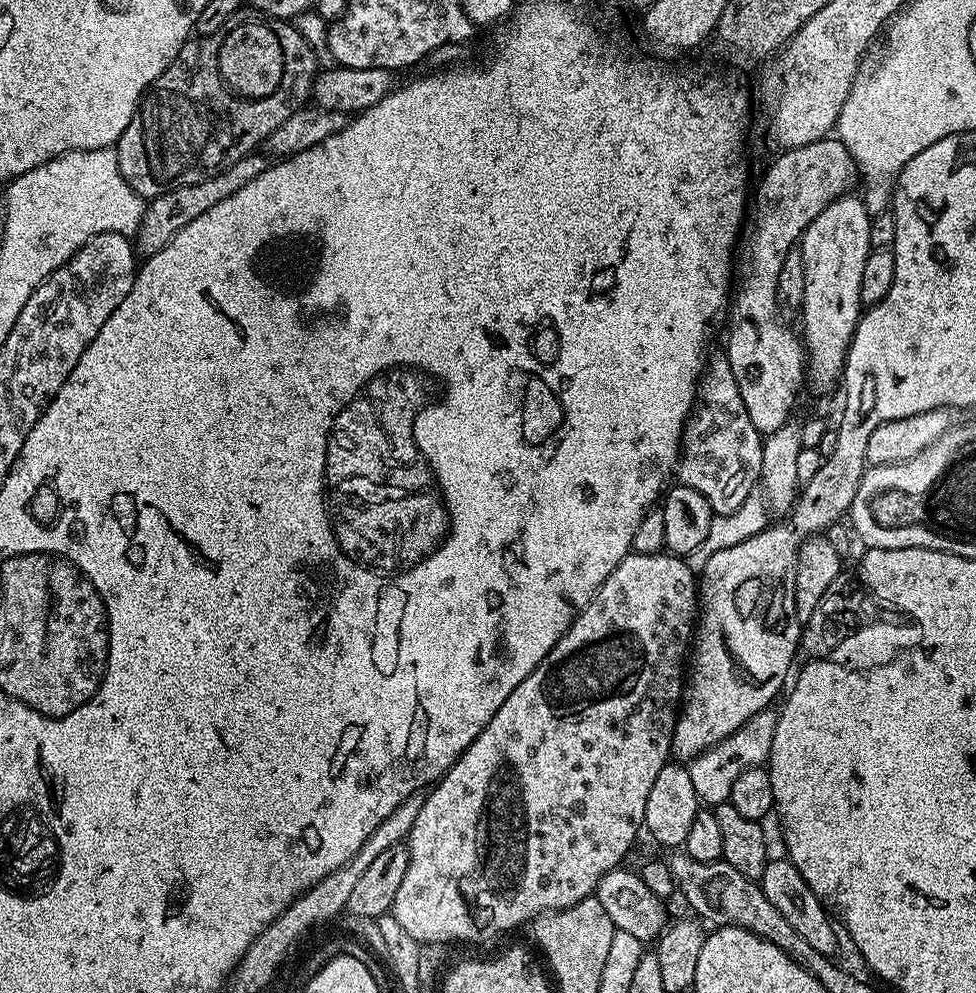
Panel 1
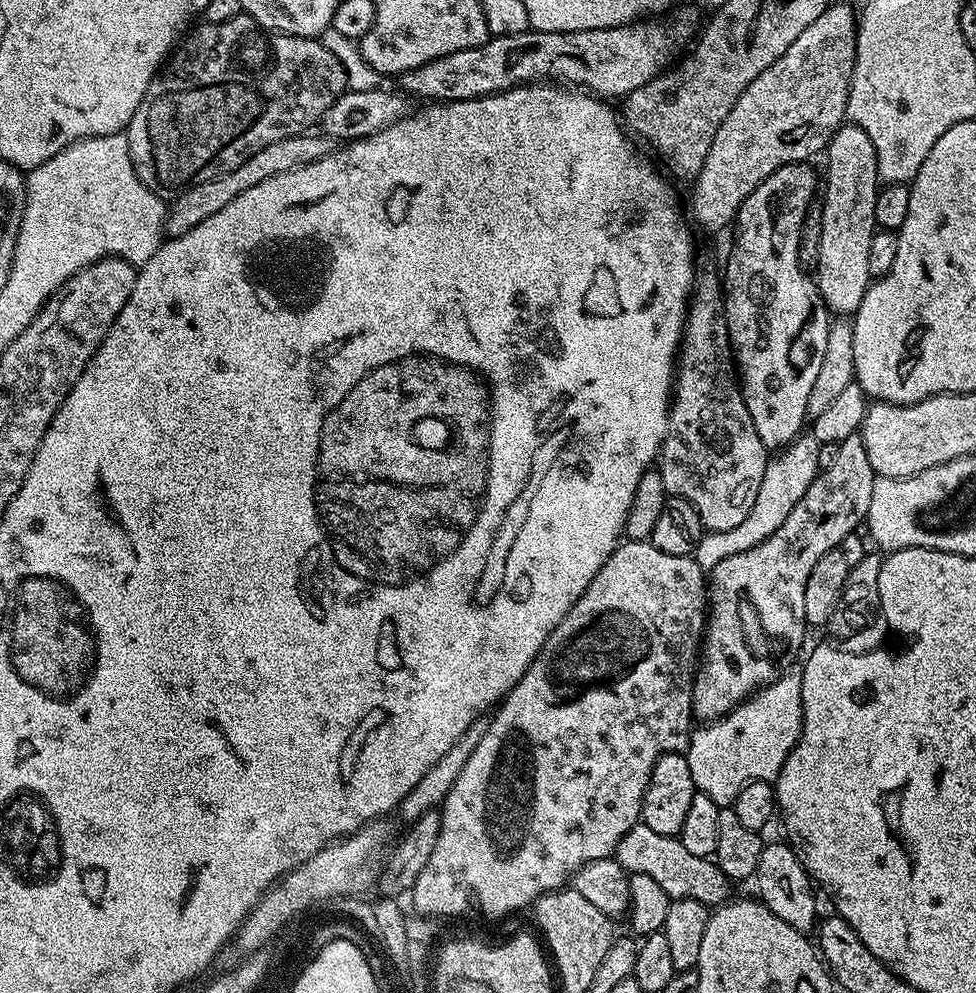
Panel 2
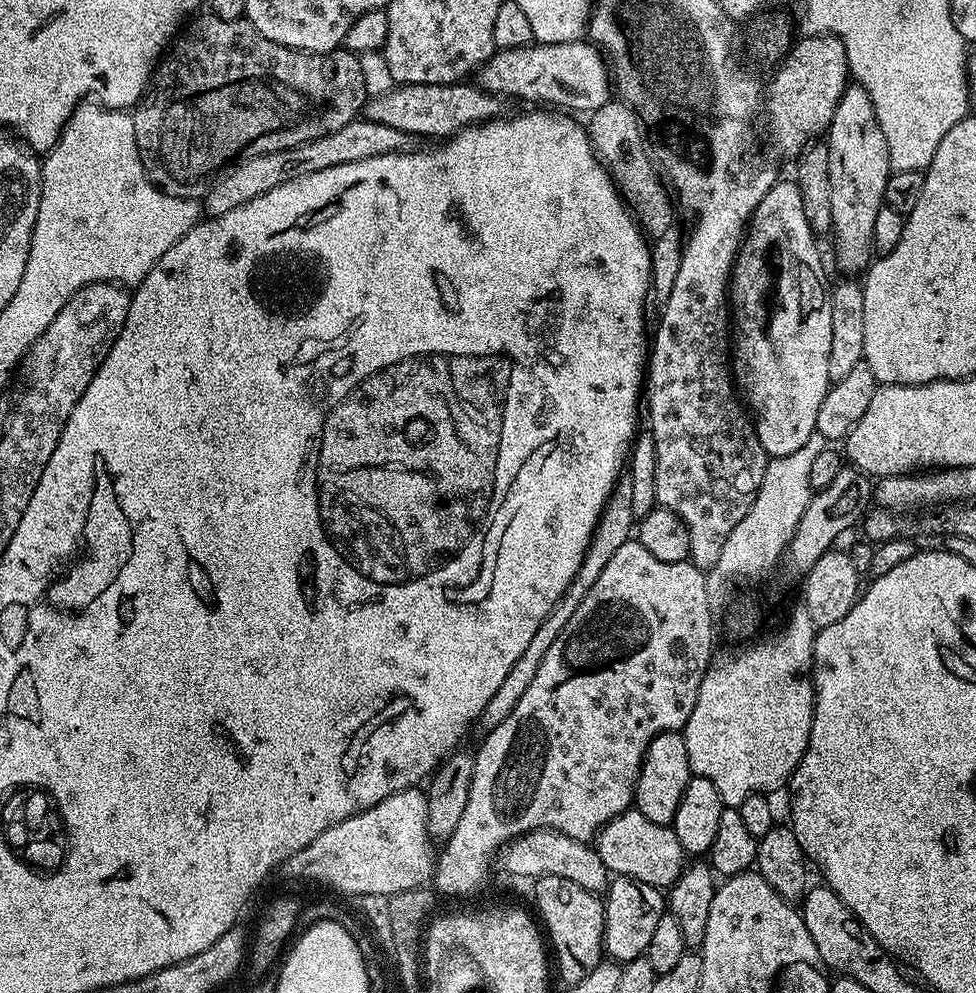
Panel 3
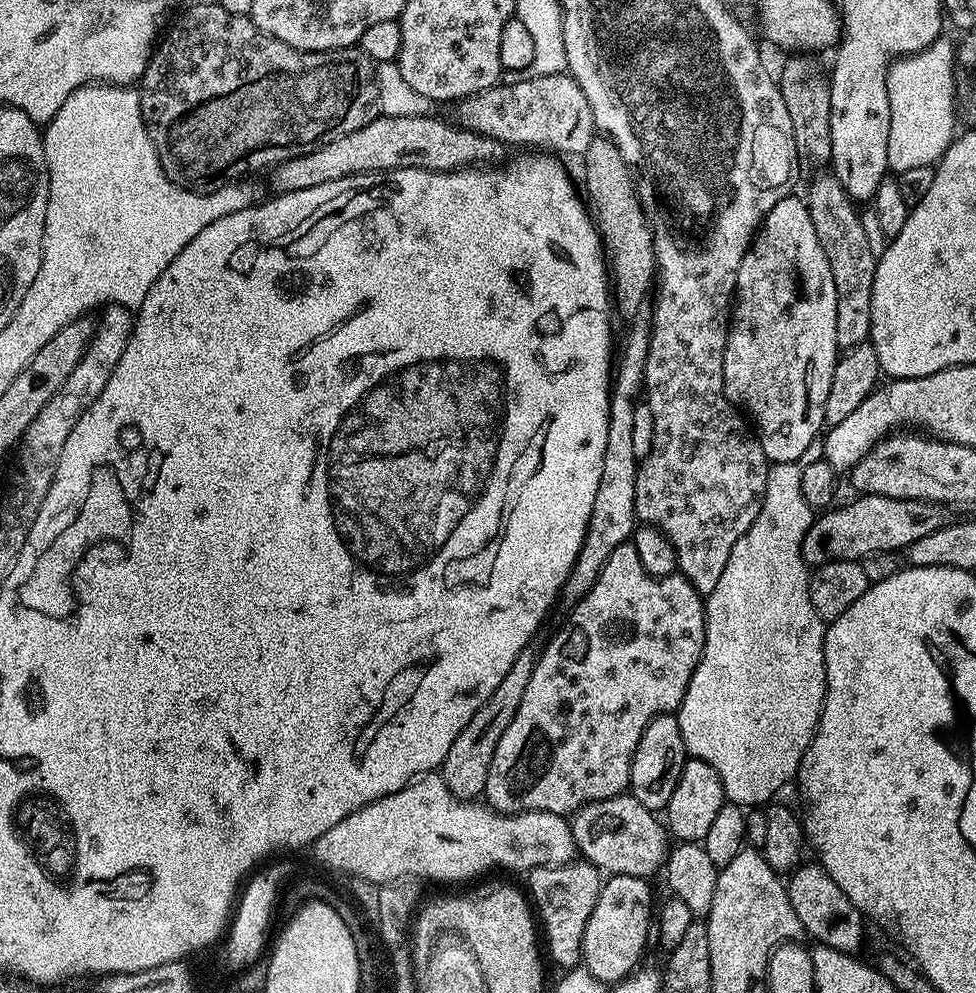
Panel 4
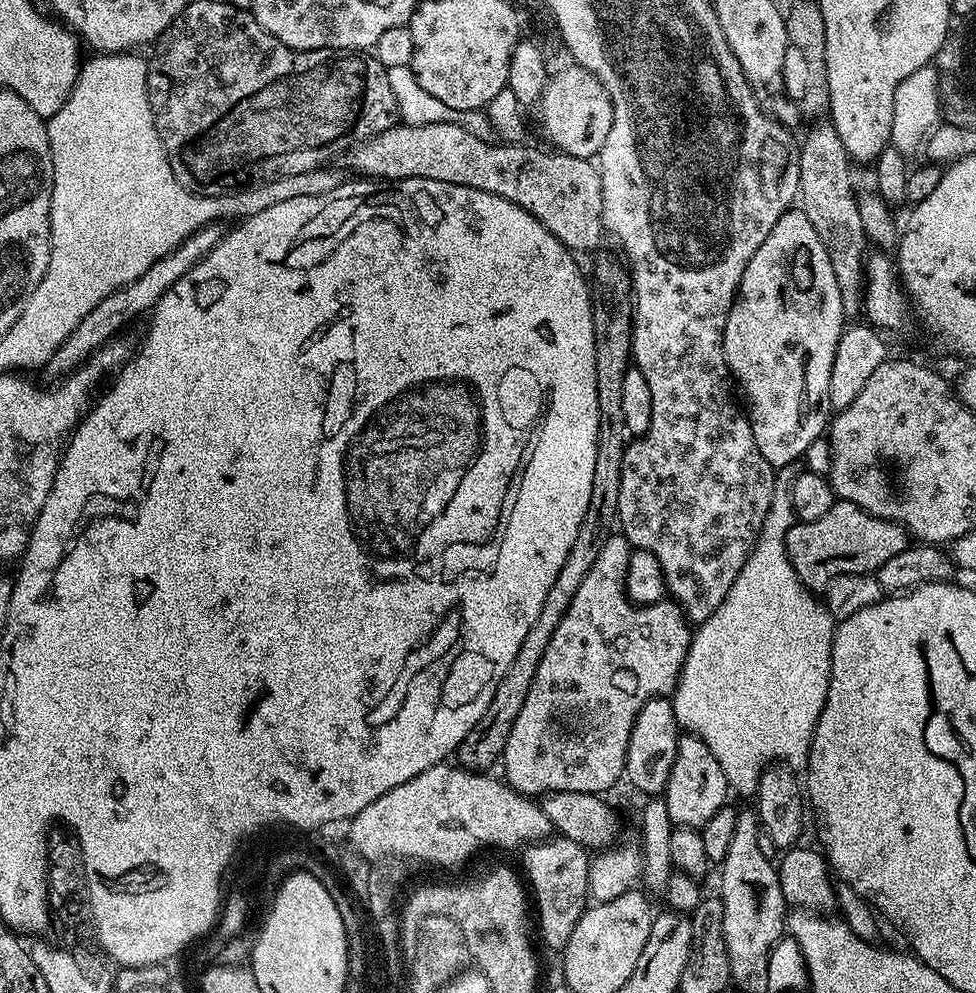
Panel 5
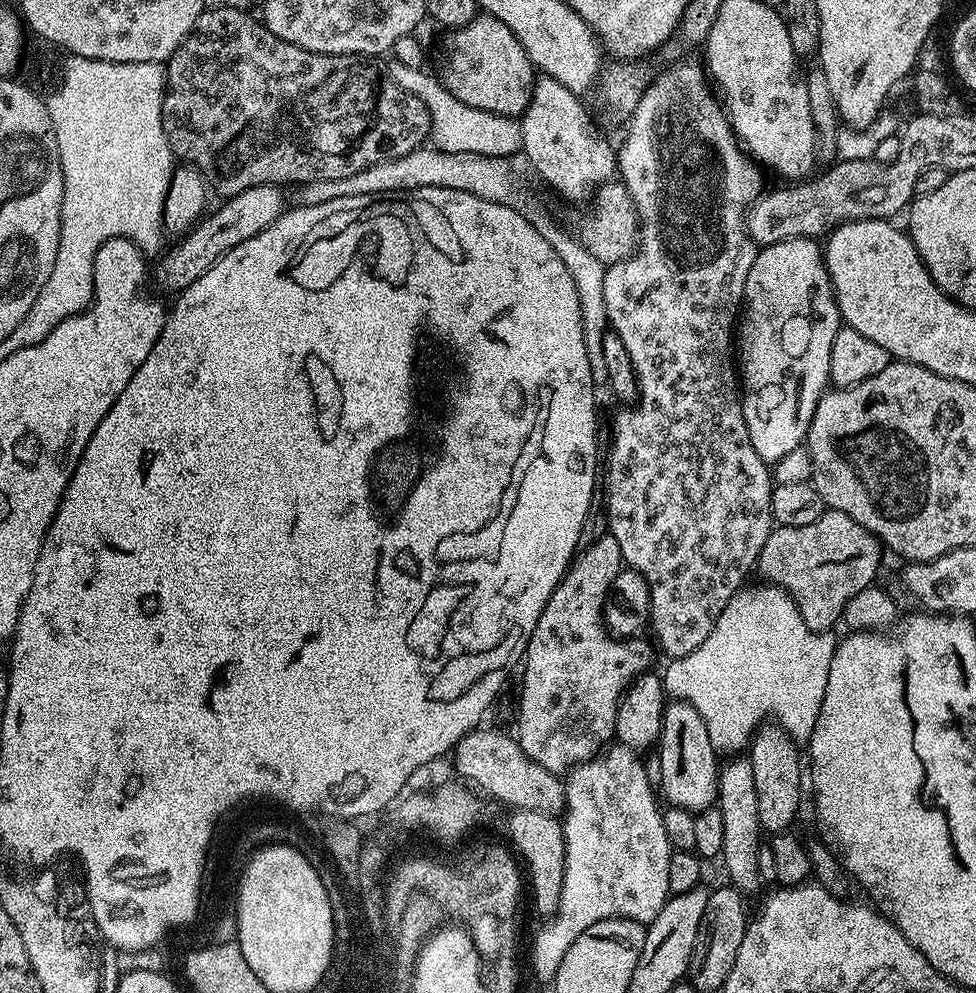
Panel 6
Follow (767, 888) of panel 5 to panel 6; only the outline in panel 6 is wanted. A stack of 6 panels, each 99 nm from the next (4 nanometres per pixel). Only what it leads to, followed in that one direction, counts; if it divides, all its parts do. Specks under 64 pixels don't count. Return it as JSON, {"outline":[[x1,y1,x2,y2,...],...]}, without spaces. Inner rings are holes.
{"outline":[[736,754,721,763,716,798,722,810,723,841,720,856,722,861,724,860,724,868,732,879,729,881,735,887,745,894,751,894,762,887,758,874,758,850,762,843,762,829,758,818,758,790,754,790,751,759]]}

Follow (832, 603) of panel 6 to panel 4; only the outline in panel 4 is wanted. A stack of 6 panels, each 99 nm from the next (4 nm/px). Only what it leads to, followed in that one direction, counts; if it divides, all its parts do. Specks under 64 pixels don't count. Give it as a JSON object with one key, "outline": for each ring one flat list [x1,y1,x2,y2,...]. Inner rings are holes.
{"outline":[[863,494,855,498,857,500,852,500,841,508,836,506,821,511,813,519,810,530,806,530,800,551,804,555,805,564,819,566,835,560,863,562,870,554,899,553,946,524,946,508,943,504,931,504,929,500,903,500]]}

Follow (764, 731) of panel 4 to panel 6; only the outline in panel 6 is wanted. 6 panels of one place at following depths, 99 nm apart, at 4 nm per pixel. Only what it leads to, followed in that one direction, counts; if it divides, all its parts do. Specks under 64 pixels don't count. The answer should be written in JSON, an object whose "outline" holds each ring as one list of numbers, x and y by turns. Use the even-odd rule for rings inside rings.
{"outline":[[748,586,737,592,726,610,718,614,718,622,714,622,714,630,706,642,702,642,698,650,672,660,669,668,662,672,665,693,672,700,685,700,698,710,698,714,702,714,710,742,720,754,743,753,751,745,756,729,769,718,785,728,793,740,807,742,814,734,814,726,822,710,837,637,832,632,812,632,810,626,802,622,798,606,784,589,763,587]]}

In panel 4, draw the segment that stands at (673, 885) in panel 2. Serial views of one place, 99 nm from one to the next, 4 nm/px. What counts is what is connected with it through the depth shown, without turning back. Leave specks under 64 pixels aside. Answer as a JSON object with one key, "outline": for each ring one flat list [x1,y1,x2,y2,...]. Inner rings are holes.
{"outline":[[621,794,614,798,587,804,571,813,572,837,577,853,591,862,601,873,614,876,643,876,652,878,656,871,663,869,670,851,669,833,665,825,638,798]]}

